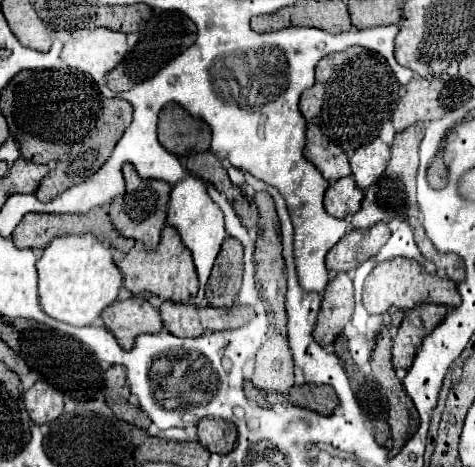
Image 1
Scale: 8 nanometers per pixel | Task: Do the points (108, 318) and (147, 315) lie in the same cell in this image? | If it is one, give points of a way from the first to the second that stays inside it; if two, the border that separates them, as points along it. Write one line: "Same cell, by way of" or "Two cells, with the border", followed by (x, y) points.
Same cell, by way of (129, 320)

